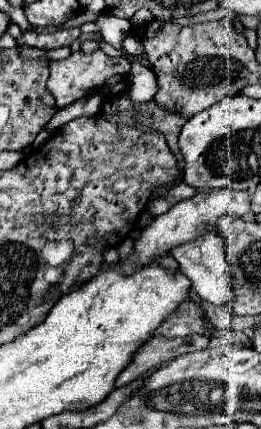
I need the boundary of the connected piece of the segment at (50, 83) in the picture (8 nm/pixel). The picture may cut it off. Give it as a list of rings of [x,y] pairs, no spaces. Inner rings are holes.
[[[74,50],[66,60],[54,60],[50,62],[50,76],[46,80],[46,88],[48,92],[54,96],[56,100],[56,106],[58,108],[64,108],[68,104],[72,104],[74,100],[78,98],[84,98],[88,96],[90,92],[94,92],[96,88],[104,86],[106,80],[110,76],[116,76],[116,74],[128,74],[130,72],[130,64],[126,58],[118,58],[116,62],[104,54],[102,50],[94,50],[92,54],[84,54],[80,50]]]

